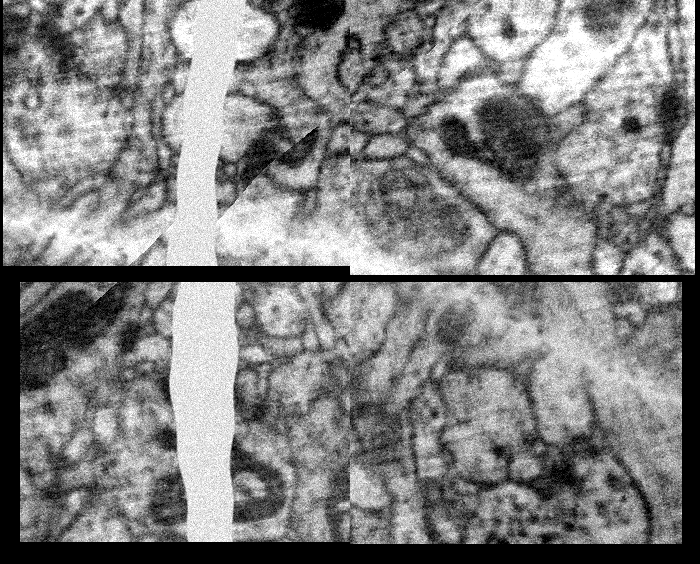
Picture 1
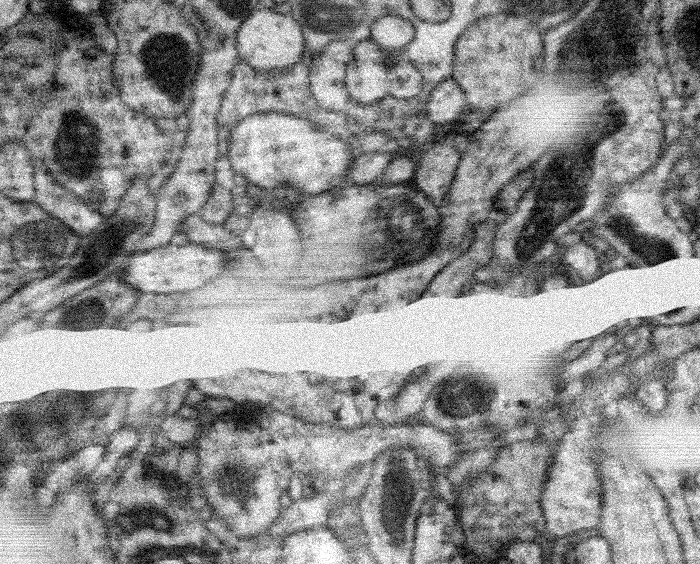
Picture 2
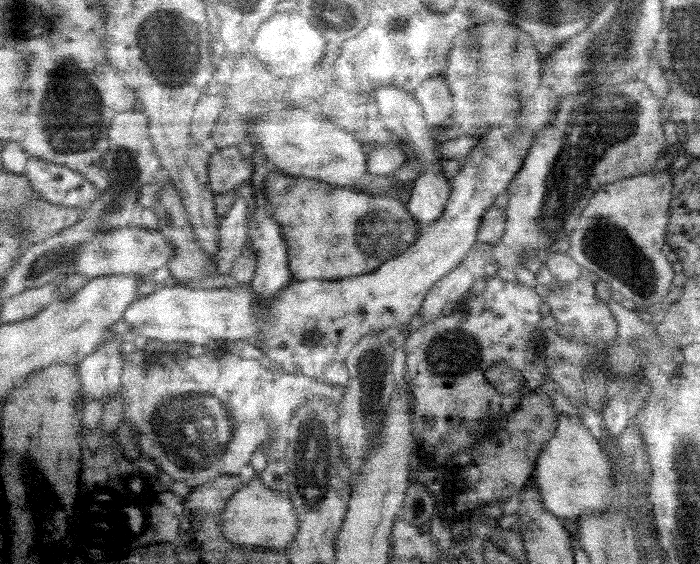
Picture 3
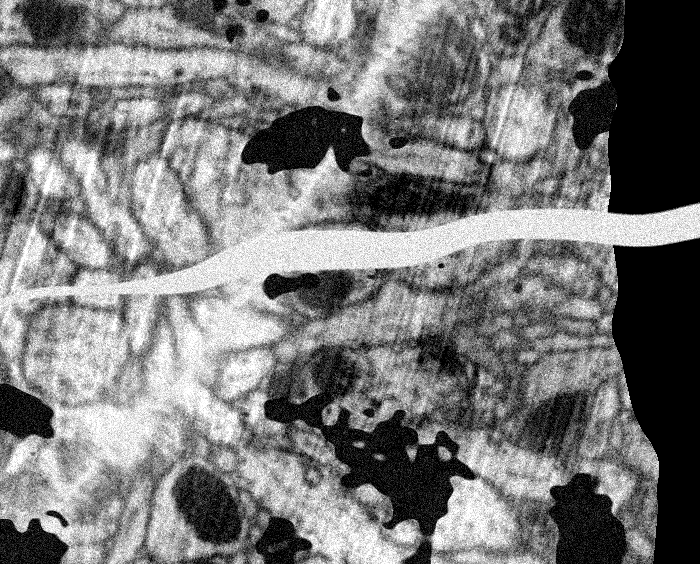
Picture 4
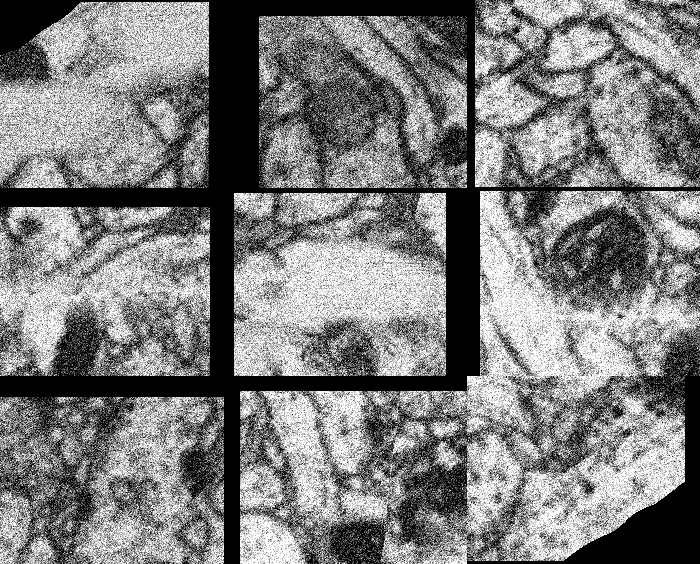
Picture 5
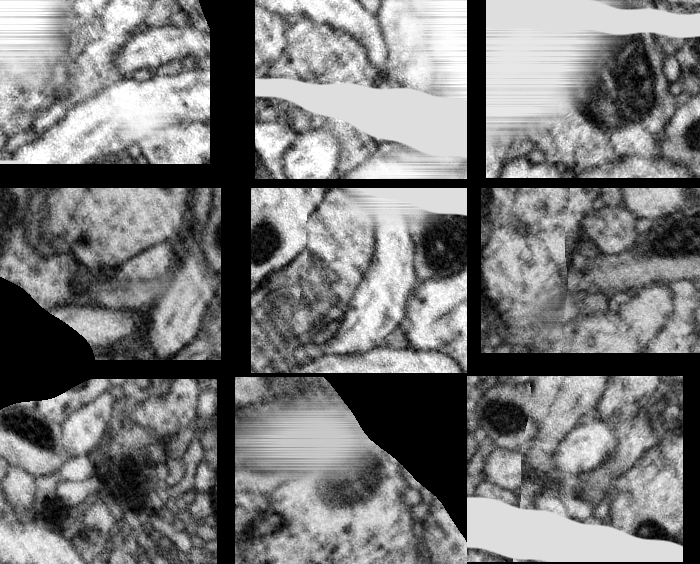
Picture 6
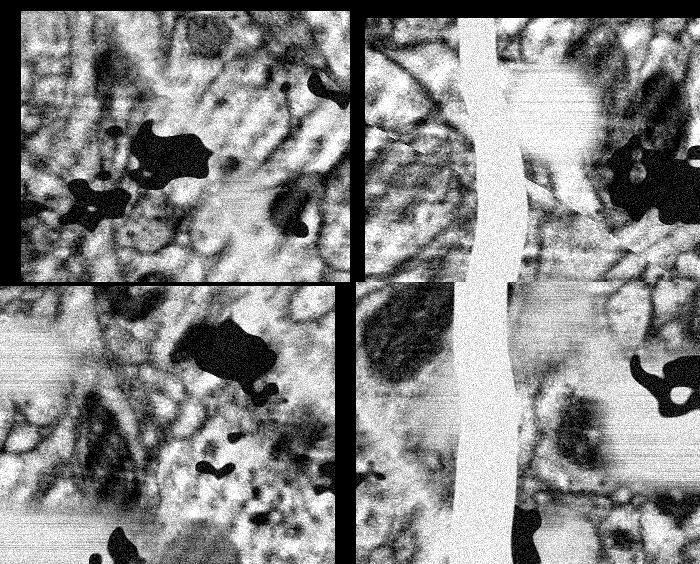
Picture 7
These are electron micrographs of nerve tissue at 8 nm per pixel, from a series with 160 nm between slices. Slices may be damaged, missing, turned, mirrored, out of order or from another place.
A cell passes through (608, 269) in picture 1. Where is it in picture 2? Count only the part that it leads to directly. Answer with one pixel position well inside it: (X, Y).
(585, 260)

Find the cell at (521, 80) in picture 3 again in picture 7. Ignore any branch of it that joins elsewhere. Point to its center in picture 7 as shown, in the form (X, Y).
(241, 116)

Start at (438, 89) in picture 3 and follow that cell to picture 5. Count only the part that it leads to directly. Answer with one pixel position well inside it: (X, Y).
(158, 107)

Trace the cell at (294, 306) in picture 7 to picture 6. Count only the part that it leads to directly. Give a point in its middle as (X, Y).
(377, 305)

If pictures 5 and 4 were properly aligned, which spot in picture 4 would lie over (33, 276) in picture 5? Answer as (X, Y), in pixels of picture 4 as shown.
(95, 499)

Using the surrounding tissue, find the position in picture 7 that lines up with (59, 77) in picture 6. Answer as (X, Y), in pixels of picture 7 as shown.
(371, 450)

